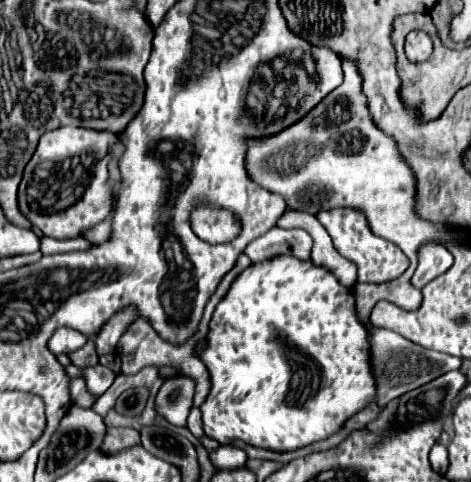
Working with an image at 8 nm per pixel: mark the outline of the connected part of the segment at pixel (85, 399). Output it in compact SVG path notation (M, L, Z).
M82 375L70 379L70 397L72 397L72 403L80 405L80 407L92 407L96 397L92 397L90 392L86 391L86 381Z

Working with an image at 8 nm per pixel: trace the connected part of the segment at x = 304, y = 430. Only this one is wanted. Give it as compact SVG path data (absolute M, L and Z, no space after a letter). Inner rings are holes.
M276 255L276 257L266 259L262 263L252 263L248 269L244 269L234 279L228 293L216 305L212 321L210 321L210 329L208 329L208 335L204 337L204 341L206 341L206 345L198 353L198 357L208 367L212 387L210 387L210 393L208 393L206 401L202 403L200 411L202 411L202 421L204 421L206 435L216 439L222 445L230 443L232 439L242 439L246 443L262 445L262 447L276 449L276 451L292 451L296 447L310 445L314 441L326 439L328 435L336 433L342 427L342 423L348 417L352 417L354 413L358 413L360 409L364 409L372 401L372 397L376 393L374 377L372 377L372 371L370 371L370 365L368 365L366 331L356 319L352 289L342 287L332 273L328 273L326 269L320 269L318 265L312 265L312 261L300 261L298 257L292 257L292 255ZM294 383L296 383L296 391L290 389Z

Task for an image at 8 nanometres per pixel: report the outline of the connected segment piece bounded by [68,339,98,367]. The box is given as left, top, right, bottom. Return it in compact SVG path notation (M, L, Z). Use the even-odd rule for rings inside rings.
M92 339L80 351L68 353L68 357L70 357L70 361L76 367L88 367L88 365L96 365L98 363L98 355L96 355L96 347L94 347L94 341Z

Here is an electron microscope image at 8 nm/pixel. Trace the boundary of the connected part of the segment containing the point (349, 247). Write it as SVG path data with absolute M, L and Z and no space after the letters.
M330 209L330 211L322 211L316 215L318 221L326 227L326 231L330 233L336 249L350 261L354 261L358 265L358 281L364 283L384 283L390 279L400 277L406 269L408 269L408 259L404 257L404 253L390 241L376 237L374 233L370 233L368 221L360 211L354 209Z

